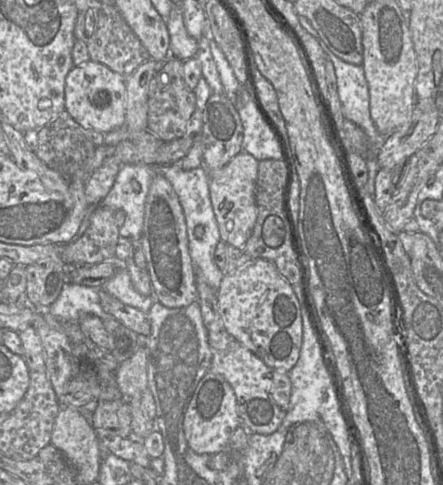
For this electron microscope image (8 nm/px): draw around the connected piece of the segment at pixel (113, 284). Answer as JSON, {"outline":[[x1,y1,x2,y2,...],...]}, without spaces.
{"outline":[[118,268,115,275,101,289,124,304,137,308,145,313,148,313,155,303,155,296,153,294,143,296,134,289,130,274,126,268]]}

